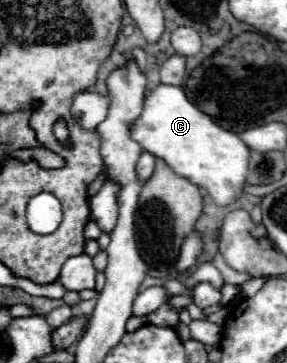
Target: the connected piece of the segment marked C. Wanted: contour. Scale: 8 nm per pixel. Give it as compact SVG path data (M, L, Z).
M158 85L146 97L144 111L132 127L132 137L144 151L164 159L174 173L204 189L216 205L230 205L244 193L250 149L236 133L222 129L192 105L182 87Z

